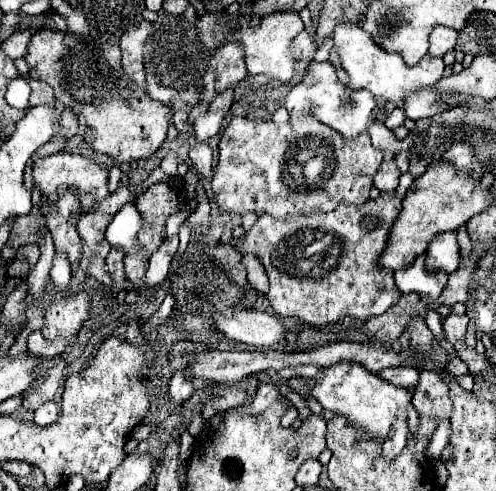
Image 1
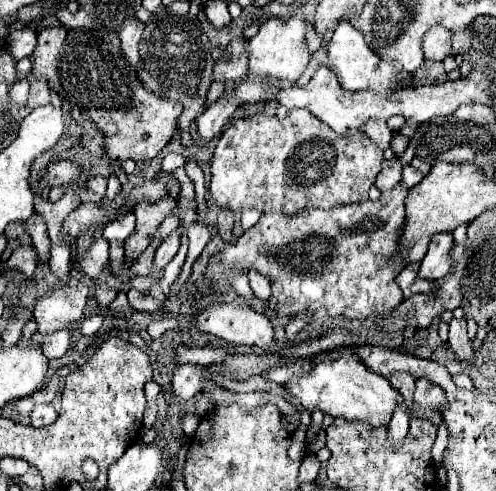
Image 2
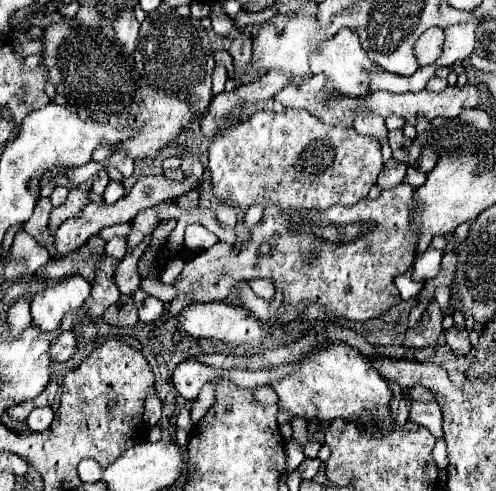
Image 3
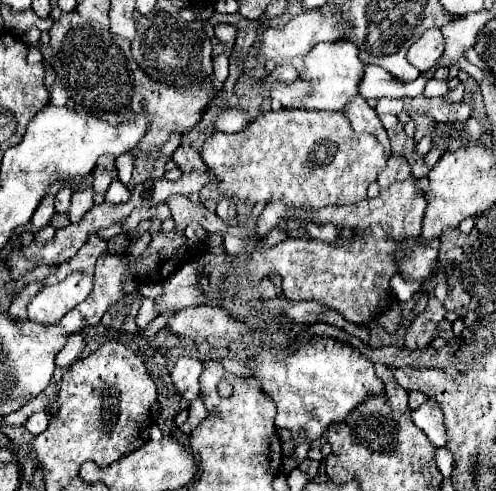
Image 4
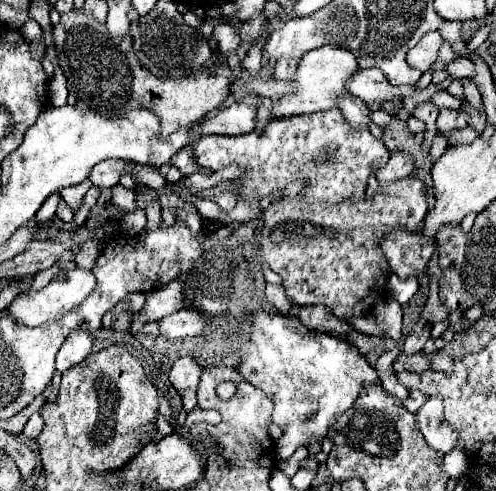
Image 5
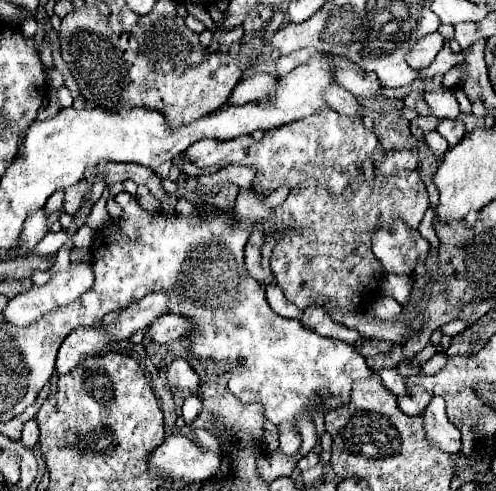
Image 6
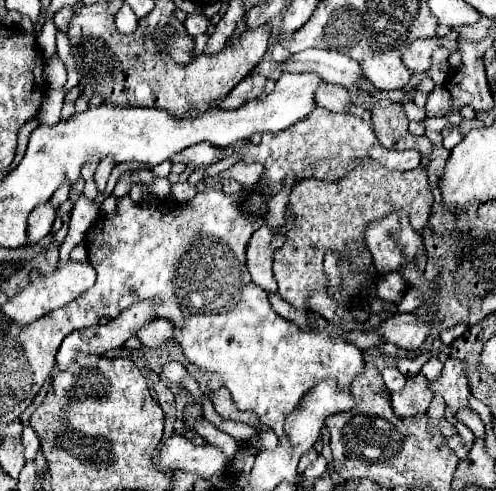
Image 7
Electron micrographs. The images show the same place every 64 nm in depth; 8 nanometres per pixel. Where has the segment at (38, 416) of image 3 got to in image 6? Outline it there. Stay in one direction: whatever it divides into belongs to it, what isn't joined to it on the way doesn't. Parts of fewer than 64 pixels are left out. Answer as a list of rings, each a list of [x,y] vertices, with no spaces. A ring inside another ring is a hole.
[[[28,420],[28,422],[24,424],[20,442],[22,442],[24,446],[28,446],[28,450],[34,450],[34,446],[38,444],[38,424],[36,424],[36,420]]]

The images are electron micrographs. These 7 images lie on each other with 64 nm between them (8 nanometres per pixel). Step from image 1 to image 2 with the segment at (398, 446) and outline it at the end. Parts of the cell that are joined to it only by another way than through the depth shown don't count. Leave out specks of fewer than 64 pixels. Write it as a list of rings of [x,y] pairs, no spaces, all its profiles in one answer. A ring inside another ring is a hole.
[[[400,402],[396,412],[392,414],[392,420],[390,420],[390,426],[388,426],[388,434],[390,434],[394,444],[400,444],[404,440],[404,436],[408,432],[408,422],[410,422],[410,418],[408,418],[408,414],[404,410],[404,404]]]

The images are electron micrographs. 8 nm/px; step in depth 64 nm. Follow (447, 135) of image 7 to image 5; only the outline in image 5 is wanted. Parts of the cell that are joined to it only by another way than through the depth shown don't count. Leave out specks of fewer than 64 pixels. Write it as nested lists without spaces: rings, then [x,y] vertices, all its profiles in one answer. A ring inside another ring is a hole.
[[[442,110],[438,114],[438,130],[444,136],[450,136],[454,130],[466,128],[466,114],[462,110],[452,112],[452,110]]]

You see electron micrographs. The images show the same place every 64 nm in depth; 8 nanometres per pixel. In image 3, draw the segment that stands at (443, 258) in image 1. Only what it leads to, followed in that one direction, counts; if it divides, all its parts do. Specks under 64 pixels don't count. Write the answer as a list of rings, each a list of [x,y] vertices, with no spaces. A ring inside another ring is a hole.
[[[436,236],[424,254],[416,254],[412,264],[412,280],[426,282],[438,274],[444,256],[444,246],[446,246],[444,236]]]

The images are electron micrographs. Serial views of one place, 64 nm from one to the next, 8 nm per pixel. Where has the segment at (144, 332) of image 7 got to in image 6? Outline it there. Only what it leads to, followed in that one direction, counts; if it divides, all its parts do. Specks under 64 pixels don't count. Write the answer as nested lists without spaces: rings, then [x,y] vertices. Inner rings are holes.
[[[174,314],[160,316],[160,320],[154,320],[148,328],[148,338],[156,344],[168,344],[188,334],[190,334],[188,320],[182,316],[174,316]]]

